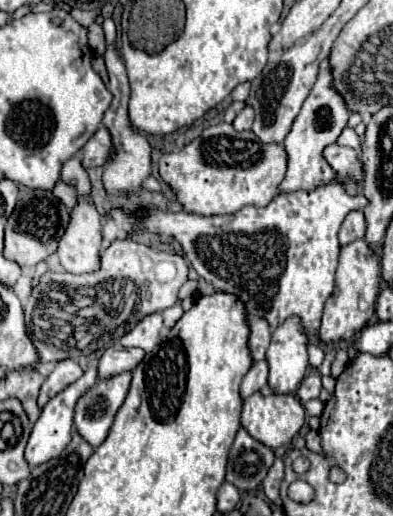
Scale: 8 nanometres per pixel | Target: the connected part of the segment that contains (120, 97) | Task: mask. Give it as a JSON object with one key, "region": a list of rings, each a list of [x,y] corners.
{"region":[[[104,19],[102,23],[102,29],[106,33],[106,41],[108,41],[108,49],[104,53],[104,61],[106,61],[106,67],[108,67],[108,75],[110,75],[110,93],[114,95],[112,99],[112,105],[108,107],[108,111],[104,113],[104,119],[102,119],[102,125],[110,129],[112,133],[112,139],[114,139],[114,159],[110,159],[110,163],[106,163],[104,167],[104,187],[106,191],[118,191],[118,193],[124,193],[124,191],[136,191],[142,187],[142,181],[150,175],[150,145],[148,141],[132,127],[130,123],[130,117],[128,117],[128,99],[130,99],[130,87],[128,87],[128,77],[126,77],[126,67],[124,63],[120,61],[120,55],[114,47],[114,39],[116,39],[116,25],[112,19]]]}

